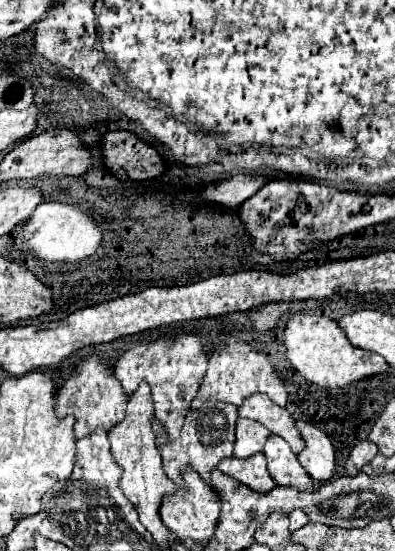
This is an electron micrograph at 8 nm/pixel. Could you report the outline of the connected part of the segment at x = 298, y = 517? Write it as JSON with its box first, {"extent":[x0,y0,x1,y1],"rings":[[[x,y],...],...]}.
{"extent":[288,510,308,532],"rings":[[[292,510],[288,518],[290,518],[290,530],[292,530],[292,532],[296,532],[296,530],[300,530],[304,524],[308,524],[308,516],[306,516],[302,510]]]}

